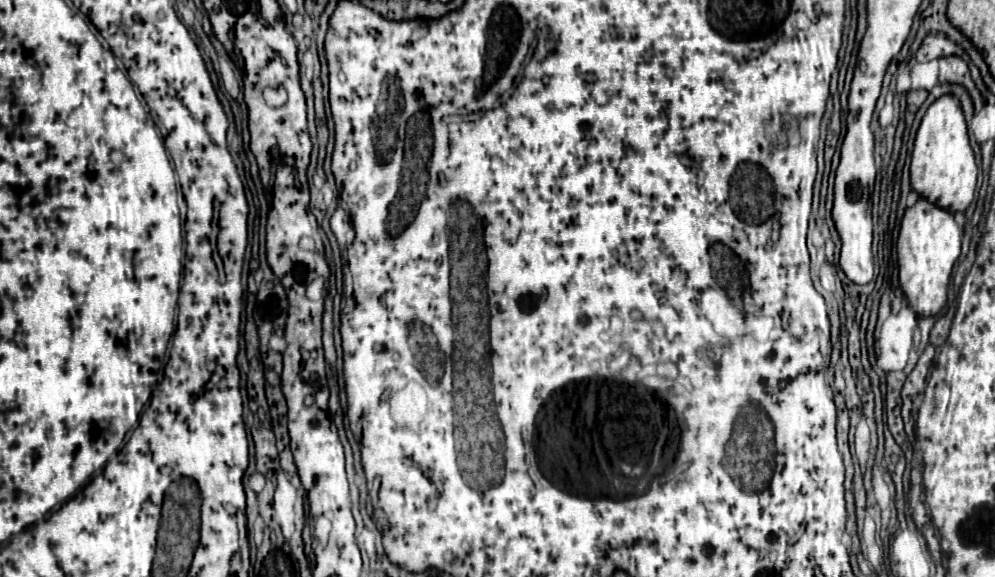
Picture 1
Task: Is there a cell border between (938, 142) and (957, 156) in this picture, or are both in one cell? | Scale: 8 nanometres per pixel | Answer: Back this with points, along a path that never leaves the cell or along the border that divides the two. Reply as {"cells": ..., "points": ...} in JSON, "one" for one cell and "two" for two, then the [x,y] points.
{"cells":"one","points":[[947,150]]}

